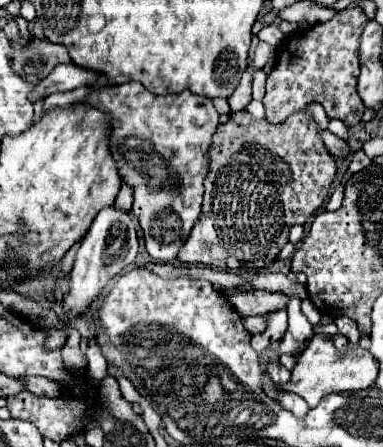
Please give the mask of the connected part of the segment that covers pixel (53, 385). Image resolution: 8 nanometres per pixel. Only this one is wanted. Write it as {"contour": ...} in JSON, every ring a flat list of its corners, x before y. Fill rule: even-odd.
{"contour":[[22,377,26,379,26,389,30,389,34,395,48,395,48,397,62,397,62,389,56,381,44,379,44,377]]}

